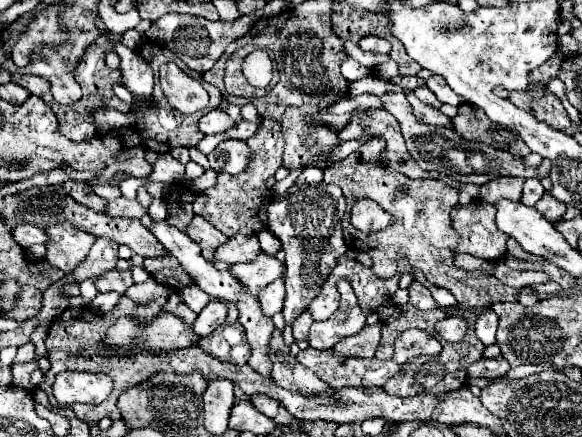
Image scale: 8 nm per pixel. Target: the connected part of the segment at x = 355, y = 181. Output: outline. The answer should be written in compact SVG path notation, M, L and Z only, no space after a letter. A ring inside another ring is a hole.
M372 138L360 150L352 152L344 160L328 166L324 170L324 182L336 184L342 188L346 198L346 214L342 218L344 240L350 248L368 252L372 256L372 272L380 278L390 278L396 274L396 252L408 256L410 264L420 268L430 284L448 288L460 306L464 308L486 308L492 302L516 302L520 288L502 284L496 276L486 276L480 272L464 272L454 266L456 254L456 234L448 222L452 206L458 204L458 190L436 180L412 180L382 160L386 148L384 138ZM358 198L372 198L392 216L396 216L394 226L384 232L384 236L372 236L356 230L350 224L350 208Z

